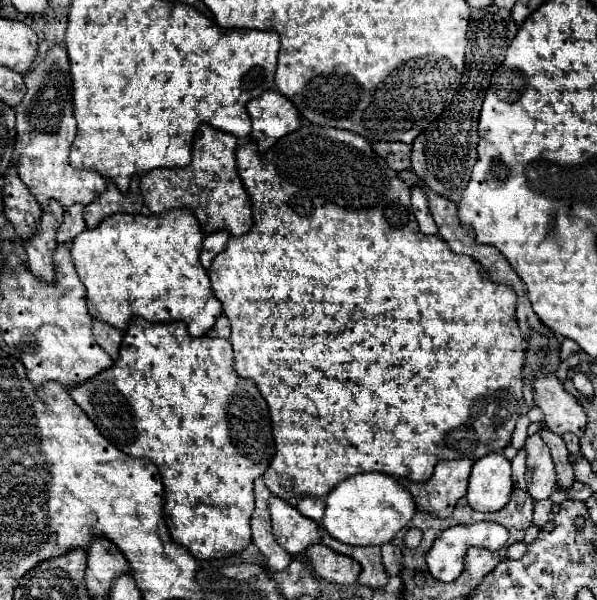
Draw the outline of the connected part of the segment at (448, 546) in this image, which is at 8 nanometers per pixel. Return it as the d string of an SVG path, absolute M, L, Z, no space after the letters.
M472 523L472 525L456 525L456 527L448 527L446 531L442 531L432 547L426 553L426 565L428 571L434 579L442 581L442 583L452 583L460 577L460 573L464 571L464 557L468 553L470 547L484 547L484 549L502 549L506 545L508 539L508 531L498 525L498 523Z

